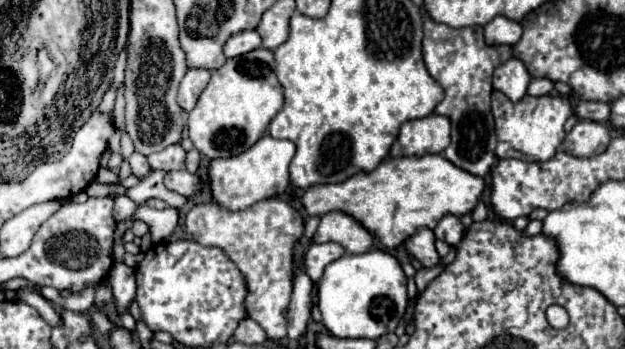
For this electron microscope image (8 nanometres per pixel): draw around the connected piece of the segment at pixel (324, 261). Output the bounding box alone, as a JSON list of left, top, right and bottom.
[304,242,344,282]

